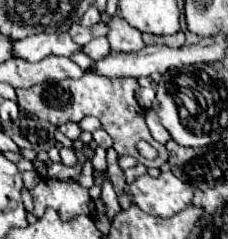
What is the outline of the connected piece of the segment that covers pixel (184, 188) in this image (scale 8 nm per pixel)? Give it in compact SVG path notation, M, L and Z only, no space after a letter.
M162 172L158 178L144 174L130 184L130 190L140 210L160 218L174 216L192 202L192 186L172 172Z

